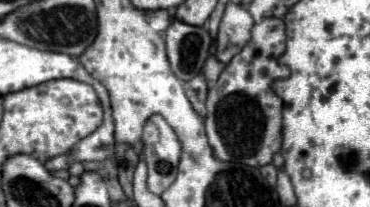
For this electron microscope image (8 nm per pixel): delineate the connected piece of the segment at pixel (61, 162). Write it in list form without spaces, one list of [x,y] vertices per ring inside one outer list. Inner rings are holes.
[[[60,154],[60,156],[50,158],[44,166],[46,166],[46,170],[66,170],[66,168],[68,168],[68,164],[70,164],[68,154]]]

